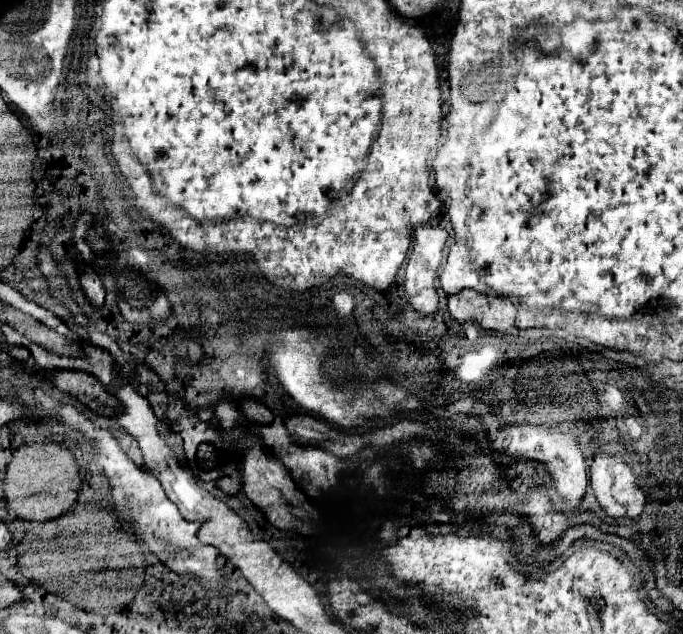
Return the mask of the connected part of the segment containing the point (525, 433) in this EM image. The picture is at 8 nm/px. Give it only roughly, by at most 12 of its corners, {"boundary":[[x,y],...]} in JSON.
{"boundary":[[507,427],[505,455],[547,465],[561,501],[577,509],[587,459],[563,427]]}

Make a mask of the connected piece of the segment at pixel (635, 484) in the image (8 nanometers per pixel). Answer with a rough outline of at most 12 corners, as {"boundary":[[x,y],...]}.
{"boundary":[[595,455],[589,473],[611,519],[639,519],[645,493],[621,455]]}

